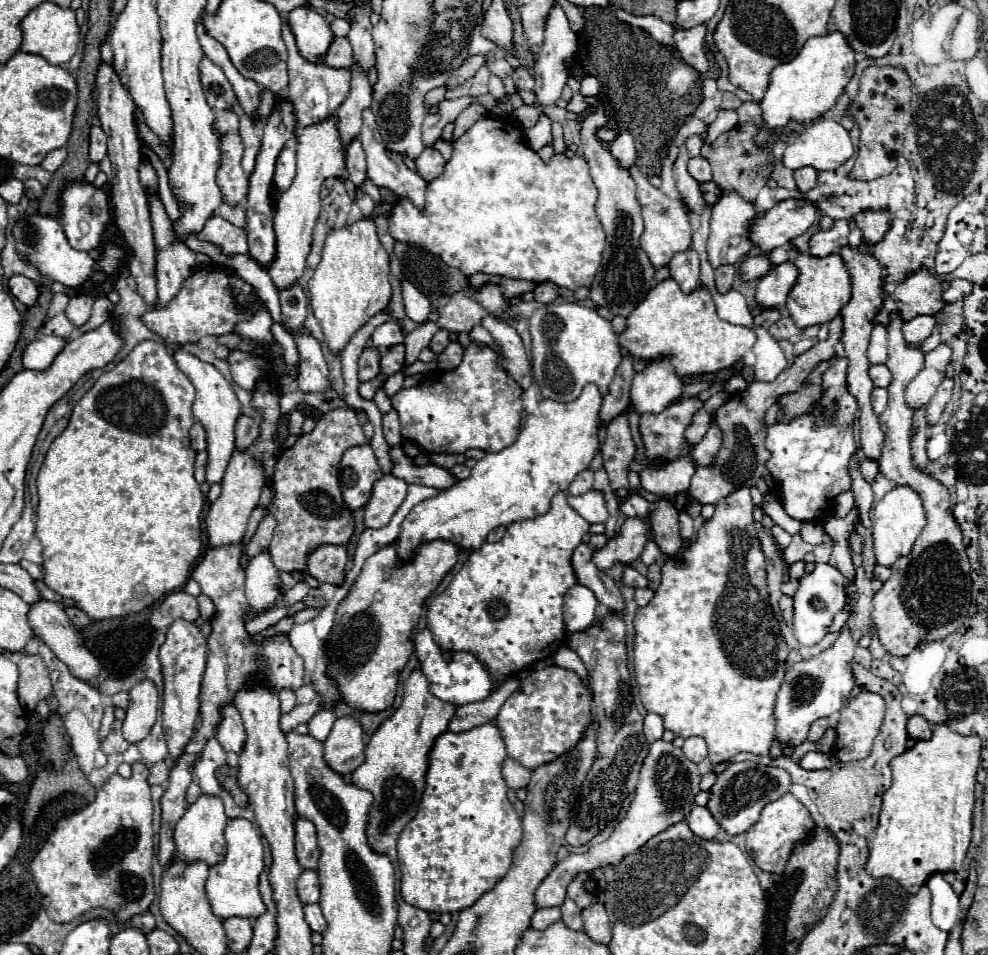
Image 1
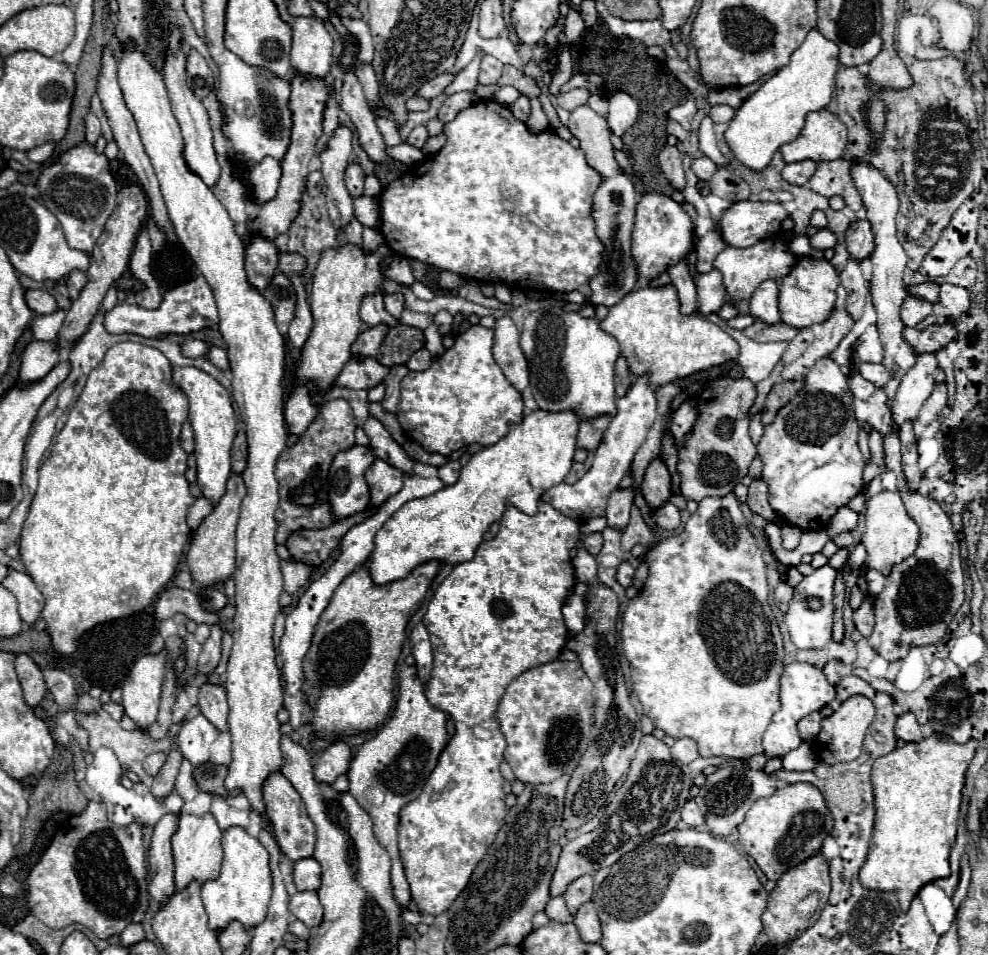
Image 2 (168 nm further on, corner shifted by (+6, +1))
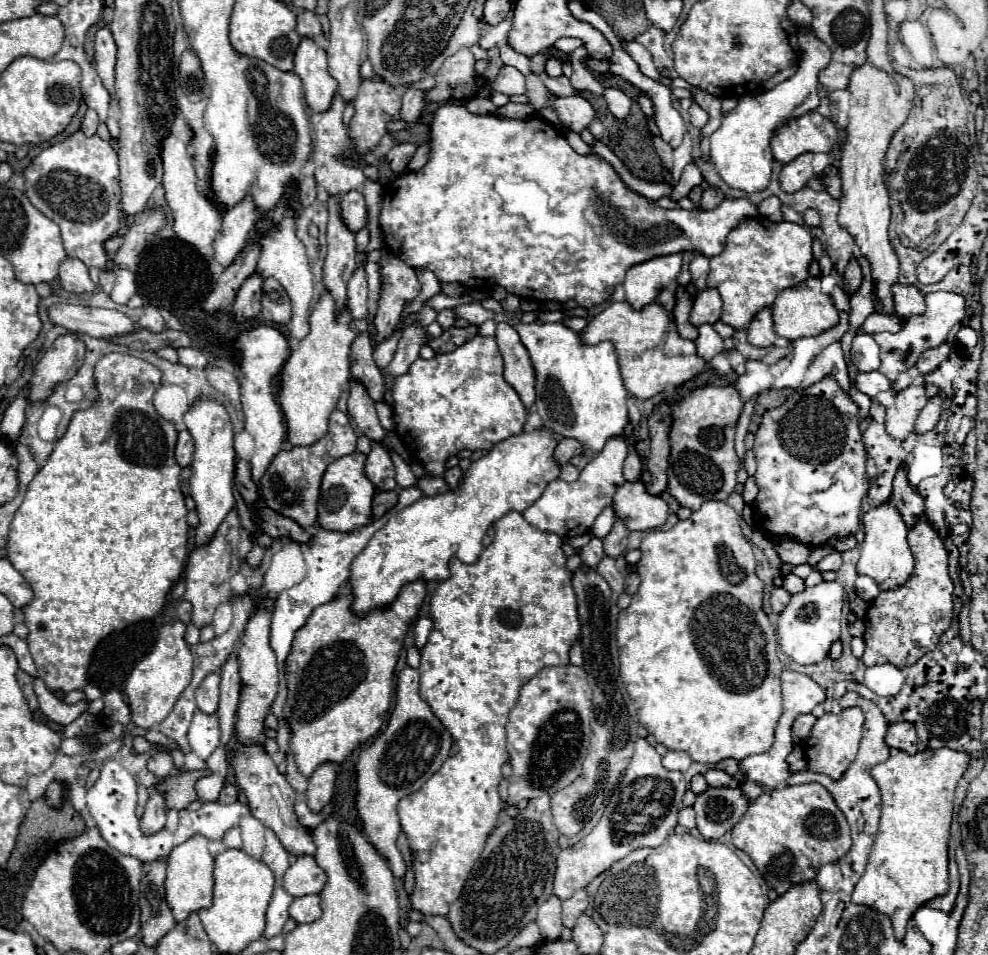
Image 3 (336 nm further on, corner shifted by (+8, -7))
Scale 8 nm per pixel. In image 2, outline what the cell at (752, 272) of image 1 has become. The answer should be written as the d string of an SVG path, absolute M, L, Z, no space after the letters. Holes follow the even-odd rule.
M779 233L767 239L761 239L753 247L747 247L747 249L725 247L725 251L721 251L721 255L717 255L717 259L713 261L713 267L721 271L723 285L729 297L733 301L741 301L741 299L749 299L753 291L759 287L759 283L763 283L765 279L781 281L793 269L795 263L797 263L797 257L789 251L789 241L785 239L785 235Z

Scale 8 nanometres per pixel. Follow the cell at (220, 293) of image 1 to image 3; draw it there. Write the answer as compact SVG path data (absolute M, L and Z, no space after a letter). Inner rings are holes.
M55 303L49 307L49 319L51 323L61 325L73 333L87 333L99 339L113 339L137 331L129 315L111 309L93 309L93 307Z

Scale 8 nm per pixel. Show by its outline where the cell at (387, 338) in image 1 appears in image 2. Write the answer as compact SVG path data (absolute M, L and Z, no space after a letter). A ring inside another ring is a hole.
M369 293L369 295L365 295L365 299L361 301L359 315L365 321L365 325L369 325L369 327L373 327L377 323L387 323L389 327L397 325L397 321L383 307L383 293Z

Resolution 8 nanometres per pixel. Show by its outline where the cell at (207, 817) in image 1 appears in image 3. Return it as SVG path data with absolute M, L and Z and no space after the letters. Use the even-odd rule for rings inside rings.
M193 835L185 843L177 845L167 857L167 881L165 899L171 907L175 921L187 919L189 913L211 905L213 899L213 855L209 853L209 839L203 835Z

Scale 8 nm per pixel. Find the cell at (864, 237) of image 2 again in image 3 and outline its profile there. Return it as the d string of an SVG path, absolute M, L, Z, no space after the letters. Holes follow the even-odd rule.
M853 257L849 261L849 265L847 265L845 273L843 273L843 279L845 279L845 283L843 283L845 293L853 293L855 289L859 289L859 283L861 283L861 265L857 263L857 257Z

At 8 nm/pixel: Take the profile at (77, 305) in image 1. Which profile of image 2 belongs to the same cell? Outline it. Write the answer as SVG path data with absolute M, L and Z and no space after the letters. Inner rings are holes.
M71 271L69 277L67 277L67 289L69 289L69 297L71 299L77 299L81 289L87 285L89 277L85 271Z

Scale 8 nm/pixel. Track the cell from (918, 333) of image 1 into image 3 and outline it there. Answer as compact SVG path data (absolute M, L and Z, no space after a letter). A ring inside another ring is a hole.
M895 285L893 287L893 297L895 297L895 313L899 319L907 321L913 315L921 315L925 311L925 301L923 293L919 293L915 287L905 287L905 285Z

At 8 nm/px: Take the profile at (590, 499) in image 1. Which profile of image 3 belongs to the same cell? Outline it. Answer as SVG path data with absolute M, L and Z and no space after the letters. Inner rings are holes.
M625 435L611 437L605 443L605 447L601 449L601 453L587 463L587 467L581 471L577 481L565 483L565 481L557 479L557 481L549 483L547 489L543 491L543 495L523 513L523 517L537 529L557 533L563 539L573 539L577 535L589 533L597 515L607 505L611 505L615 491L625 483L623 463L625 463L627 455L629 455L629 439Z

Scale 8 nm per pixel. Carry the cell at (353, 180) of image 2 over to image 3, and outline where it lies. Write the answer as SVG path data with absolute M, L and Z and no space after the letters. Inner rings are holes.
M349 191L341 195L341 211L343 211L343 221L347 223L347 227L351 227L351 231L357 233L361 227L365 227L367 205L359 191Z

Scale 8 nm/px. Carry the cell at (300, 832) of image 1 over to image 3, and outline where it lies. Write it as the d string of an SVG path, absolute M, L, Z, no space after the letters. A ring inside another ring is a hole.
M257 745L237 747L237 751L231 755L231 763L233 763L233 769L235 769L237 785L247 795L247 801L249 801L247 805L251 809L251 815L257 817L263 825L267 825L277 835L281 845L289 853L293 853L295 857L299 857L299 855L315 855L315 843L311 839L311 833L305 827L301 827L301 823L297 821L297 815L293 811L295 791L287 783L285 775L281 775L277 771L273 759L265 753L265 749L257 747Z

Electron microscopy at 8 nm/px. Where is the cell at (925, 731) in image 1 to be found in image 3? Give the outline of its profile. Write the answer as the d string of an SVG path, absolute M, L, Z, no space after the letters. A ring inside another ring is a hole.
M907 721L891 723L889 731L885 735L885 741L887 741L889 747L895 747L895 749L905 751L909 755L915 755L917 749L919 749L917 747L919 739L917 739L917 733L915 733L915 725L907 723Z

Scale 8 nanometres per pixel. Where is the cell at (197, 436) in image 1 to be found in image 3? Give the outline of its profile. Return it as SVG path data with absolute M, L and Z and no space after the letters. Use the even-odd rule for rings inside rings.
M187 429L179 433L175 457L177 457L177 463L179 463L181 467L191 465L191 459L193 459L193 439L191 439L191 435L189 435Z

